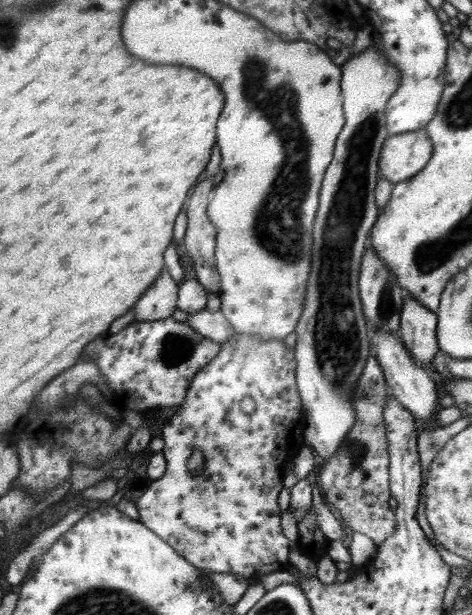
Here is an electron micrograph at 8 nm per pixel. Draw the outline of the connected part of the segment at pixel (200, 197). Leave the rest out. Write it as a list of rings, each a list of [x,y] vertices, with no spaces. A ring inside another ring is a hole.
[[[213,177],[198,183],[188,207],[188,223],[184,237],[184,244],[188,250],[192,266],[196,273],[196,280],[206,291],[218,293],[221,286],[221,277],[217,271],[215,261],[216,229],[208,220],[208,202],[212,193]]]

